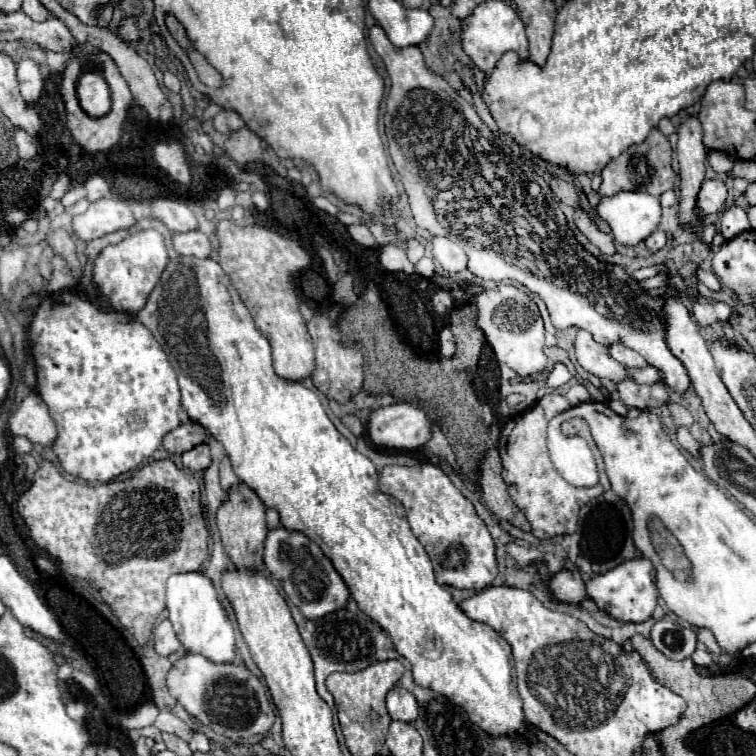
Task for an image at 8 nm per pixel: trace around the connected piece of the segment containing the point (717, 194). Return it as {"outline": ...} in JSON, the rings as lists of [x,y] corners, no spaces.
{"outline":[[[706,180],[702,184],[702,190],[698,194],[698,202],[700,202],[700,210],[704,216],[720,212],[724,208],[728,196],[728,188],[722,180]]]}

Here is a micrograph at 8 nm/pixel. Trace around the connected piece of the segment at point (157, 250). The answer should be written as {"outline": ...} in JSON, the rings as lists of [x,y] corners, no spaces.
{"outline":[[[148,228],[130,234],[120,244],[106,246],[94,260],[94,282],[100,288],[100,292],[108,296],[114,310],[136,314],[146,304],[146,298],[160,280],[160,274],[164,272],[166,264],[168,250],[164,236],[158,230]]]}

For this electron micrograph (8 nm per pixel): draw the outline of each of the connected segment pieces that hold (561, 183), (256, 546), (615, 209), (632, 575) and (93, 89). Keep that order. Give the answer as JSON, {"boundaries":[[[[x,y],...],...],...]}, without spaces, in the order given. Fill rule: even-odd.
{"boundaries":[[[[552,178],[550,180],[550,190],[556,194],[556,198],[568,206],[578,206],[578,190],[574,184],[568,184],[562,178]]],[[[236,484],[228,490],[226,502],[218,508],[218,530],[222,536],[222,544],[230,560],[234,562],[236,568],[254,568],[262,570],[262,548],[264,548],[264,538],[266,538],[266,518],[264,518],[266,506],[258,498],[258,494],[248,488],[246,484]]],[[[638,190],[618,192],[610,198],[600,198],[598,216],[610,224],[618,244],[636,246],[658,228],[660,202]]],[[[642,556],[626,560],[618,564],[614,570],[608,570],[606,574],[594,576],[586,584],[586,590],[600,610],[606,610],[610,616],[624,622],[646,622],[652,616],[656,608],[656,600],[658,600],[654,566],[648,558],[642,558]]],[[[86,72],[78,80],[78,98],[82,104],[82,110],[90,114],[92,118],[102,118],[110,110],[110,90],[108,84],[100,74]]]]}

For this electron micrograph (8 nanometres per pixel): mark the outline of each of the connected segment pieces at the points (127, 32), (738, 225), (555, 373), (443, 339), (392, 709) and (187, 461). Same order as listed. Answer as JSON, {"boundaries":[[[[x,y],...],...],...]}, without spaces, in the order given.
{"boundaries":[[[[126,20],[120,26],[120,36],[124,40],[136,40],[138,38],[138,28],[136,28],[136,20]]],[[[732,206],[728,210],[724,210],[724,216],[722,216],[722,222],[720,222],[720,232],[726,240],[730,238],[736,238],[738,234],[750,230],[750,220],[748,220],[748,214],[744,208],[740,206]]],[[[556,364],[556,366],[552,368],[552,372],[550,372],[548,380],[546,380],[546,386],[548,386],[548,388],[552,388],[552,390],[556,390],[556,388],[564,386],[570,378],[572,378],[572,374],[568,372],[568,368],[566,368],[564,364]]],[[[444,328],[440,332],[440,356],[444,358],[452,358],[456,352],[456,342],[454,342],[454,336],[448,328]]],[[[396,686],[388,692],[386,706],[388,706],[388,714],[390,714],[392,720],[414,722],[418,718],[416,698],[408,690],[404,690],[402,686]]],[[[198,444],[192,450],[182,454],[182,464],[192,472],[194,470],[206,470],[210,466],[210,462],[212,462],[212,456],[210,456],[208,444]]]]}

